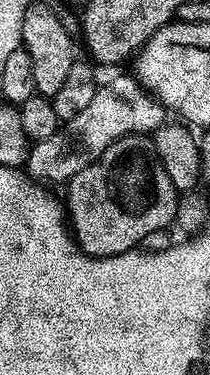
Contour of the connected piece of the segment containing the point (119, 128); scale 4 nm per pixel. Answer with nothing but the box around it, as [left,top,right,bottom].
[27,75,167,185]

